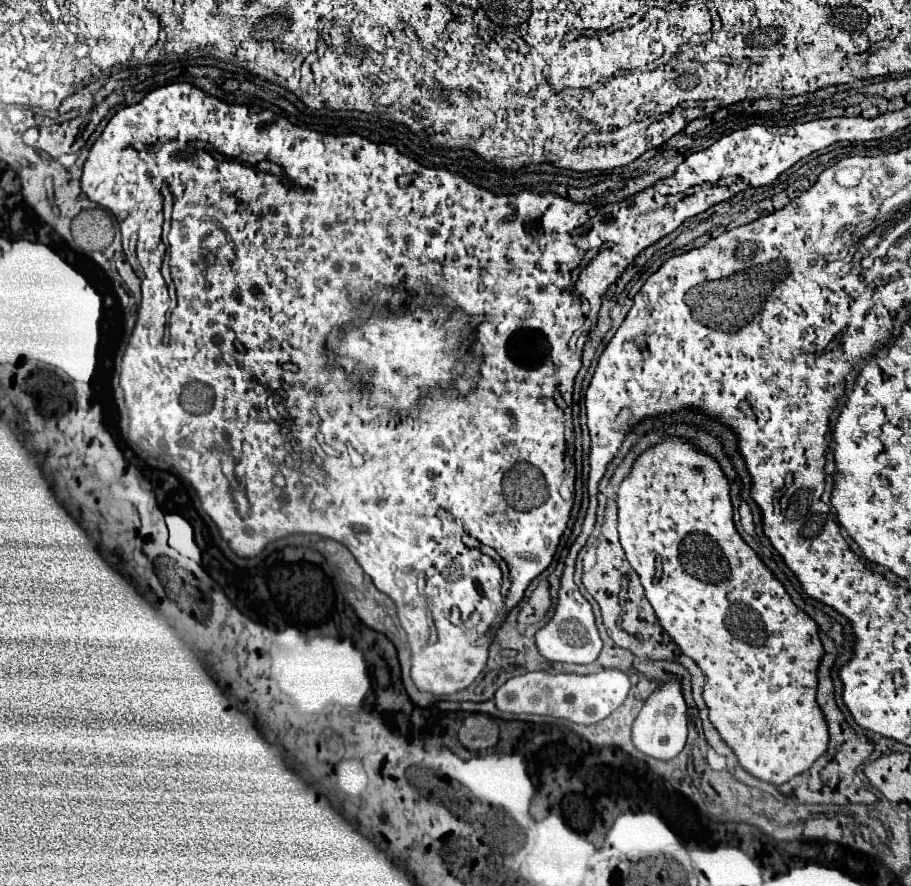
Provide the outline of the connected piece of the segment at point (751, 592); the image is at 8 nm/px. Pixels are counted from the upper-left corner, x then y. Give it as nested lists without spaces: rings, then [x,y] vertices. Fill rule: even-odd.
[[[670,436],[664,438],[660,444],[648,448],[642,452],[636,462],[632,464],[630,474],[624,478],[624,482],[618,488],[618,532],[620,532],[620,544],[626,552],[626,558],[634,572],[640,576],[640,582],[646,590],[646,598],[650,600],[656,616],[662,622],[662,628],[672,636],[672,640],[680,646],[684,654],[694,658],[702,672],[706,674],[706,686],[704,686],[704,700],[708,704],[708,714],[724,742],[734,750],[738,756],[738,762],[744,770],[748,770],[752,776],[770,782],[770,784],[784,784],[792,780],[794,776],[806,772],[818,758],[822,758],[828,750],[828,726],[822,708],[816,702],[816,690],[818,690],[818,668],[820,660],[824,656],[824,644],[820,640],[820,626],[804,612],[800,610],[782,582],[774,576],[774,572],[760,560],[760,556],[742,540],[738,534],[734,520],[732,520],[732,502],[730,502],[730,480],[726,478],[722,466],[718,460],[710,454],[706,454],[698,444]]]

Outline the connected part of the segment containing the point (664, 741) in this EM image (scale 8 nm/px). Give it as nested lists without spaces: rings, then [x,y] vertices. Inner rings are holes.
[[[666,678],[658,690],[654,690],[638,718],[634,720],[632,726],[632,740],[634,745],[646,756],[652,756],[652,758],[658,758],[658,760],[670,760],[674,758],[686,744],[686,702],[684,702],[684,694],[682,694],[682,684],[675,678]],[[673,682],[673,692],[672,692]]]

